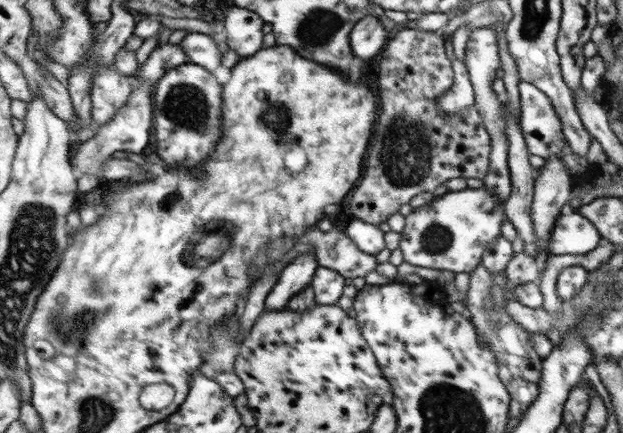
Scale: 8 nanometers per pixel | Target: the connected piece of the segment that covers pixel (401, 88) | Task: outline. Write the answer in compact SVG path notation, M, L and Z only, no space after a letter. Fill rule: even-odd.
M401 30L390 34L382 49L379 82L381 114L377 118L377 132L373 132L373 148L369 148L369 160L361 182L353 189L350 210L363 222L379 225L399 212L400 206L409 203L420 192L433 192L436 187L451 178L479 178L488 174L491 137L485 130L483 117L474 107L462 117L446 118L436 108L436 100L453 84L453 69L447 60L443 40L438 32L427 30Z

